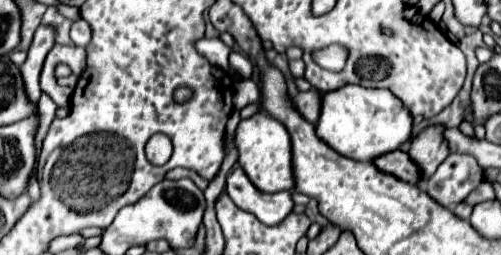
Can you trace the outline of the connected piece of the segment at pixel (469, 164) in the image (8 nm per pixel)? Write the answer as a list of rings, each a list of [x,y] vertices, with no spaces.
[[[451,153],[439,169],[423,183],[425,193],[439,205],[451,209],[465,201],[465,197],[485,179],[483,169],[475,157],[467,153]]]

